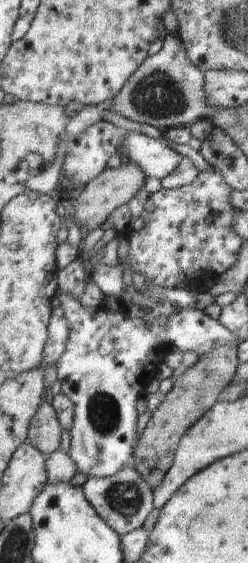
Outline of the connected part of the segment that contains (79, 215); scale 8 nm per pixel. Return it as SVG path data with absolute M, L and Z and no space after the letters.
M131 159L130 163L121 163L116 168L106 169L100 177L94 179L94 182L87 184L83 193L74 201L74 212L68 217L69 222L73 222L75 218L78 224L86 226L89 228L89 231L94 231L98 227L105 228L110 222L112 213L120 205L130 203L138 195L138 191L146 185L146 177L147 174L142 167Z

